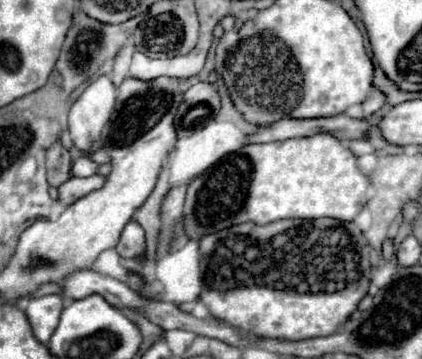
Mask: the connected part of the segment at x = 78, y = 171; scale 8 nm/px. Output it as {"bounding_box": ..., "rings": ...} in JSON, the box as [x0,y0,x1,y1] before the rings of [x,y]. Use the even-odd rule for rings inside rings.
{"bounding_box":[71,155,97,177],"rings":[[[81,155],[79,159],[75,159],[71,173],[77,177],[89,177],[91,173],[95,173],[95,169],[97,169],[97,163],[93,163],[85,155]]]}

